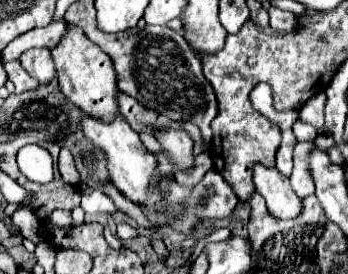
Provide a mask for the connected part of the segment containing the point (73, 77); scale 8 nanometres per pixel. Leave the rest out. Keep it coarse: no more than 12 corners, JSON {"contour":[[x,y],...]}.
{"contour":[[67,23],[51,57],[61,93],[83,113],[117,113],[107,53]]}

